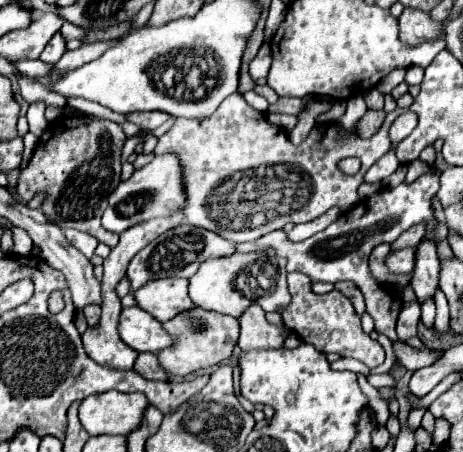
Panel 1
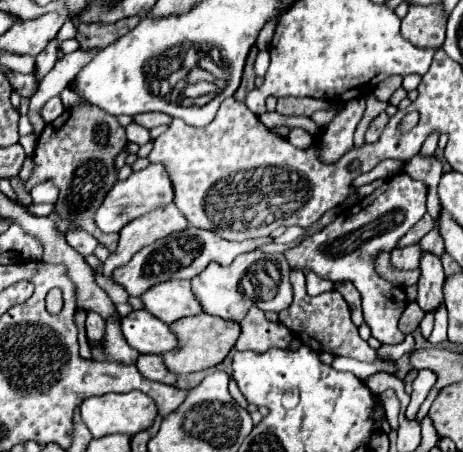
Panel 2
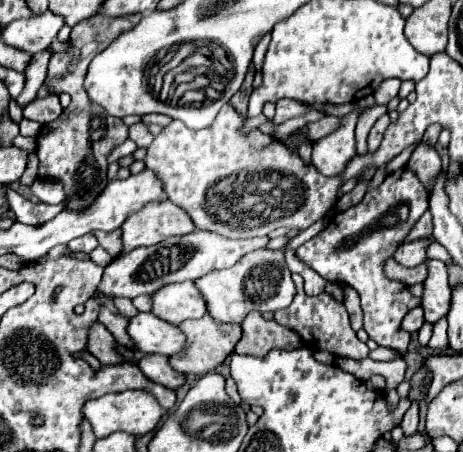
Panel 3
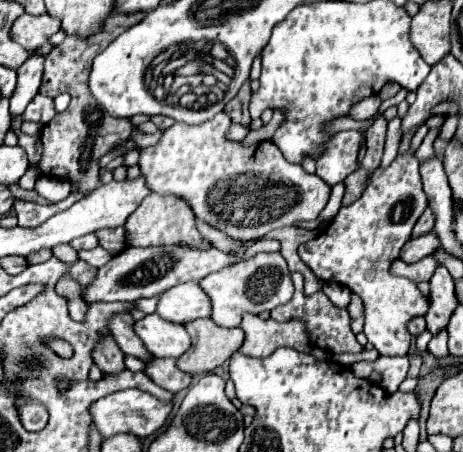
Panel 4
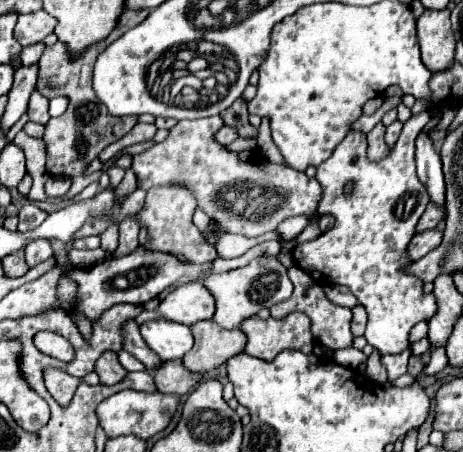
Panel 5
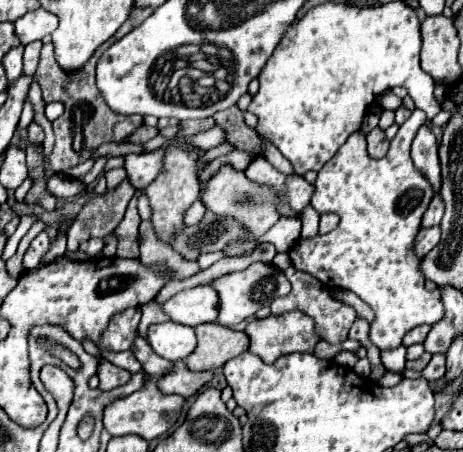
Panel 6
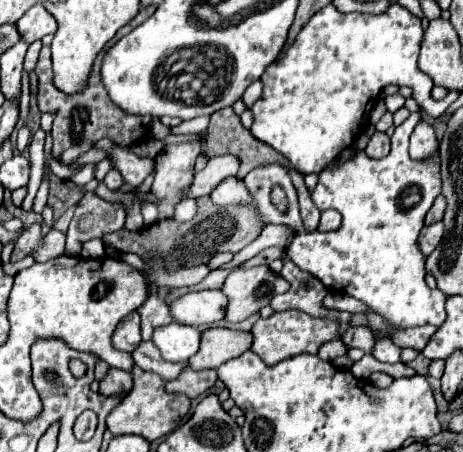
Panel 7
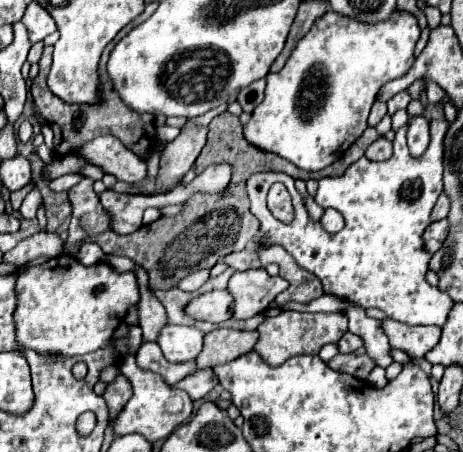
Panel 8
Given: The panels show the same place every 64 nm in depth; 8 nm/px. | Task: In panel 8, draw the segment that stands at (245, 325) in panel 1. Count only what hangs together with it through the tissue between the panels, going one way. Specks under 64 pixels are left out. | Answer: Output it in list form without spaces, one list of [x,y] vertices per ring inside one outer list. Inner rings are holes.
[[[282,310],[274,318],[264,318],[264,322],[256,328],[260,338],[254,350],[262,356],[262,360],[270,366],[280,366],[292,356],[298,354],[318,354],[324,344],[338,342],[342,334],[348,330],[348,318],[344,314],[310,314],[310,312],[294,312]]]

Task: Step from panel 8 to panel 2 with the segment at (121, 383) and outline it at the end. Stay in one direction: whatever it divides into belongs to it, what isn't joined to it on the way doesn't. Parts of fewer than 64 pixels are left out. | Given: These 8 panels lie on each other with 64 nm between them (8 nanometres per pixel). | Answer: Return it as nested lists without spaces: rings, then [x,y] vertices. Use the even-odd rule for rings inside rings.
[[[88,310],[86,334],[88,334],[88,342],[98,342],[104,336],[104,318],[98,312]]]

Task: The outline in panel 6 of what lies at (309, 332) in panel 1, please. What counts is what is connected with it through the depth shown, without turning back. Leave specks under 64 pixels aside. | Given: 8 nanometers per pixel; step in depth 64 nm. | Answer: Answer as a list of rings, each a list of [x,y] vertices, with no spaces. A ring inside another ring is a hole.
[[[293,265],[289,266],[284,272],[286,278],[292,284],[292,292],[284,298],[278,298],[270,304],[272,308],[272,314],[274,316],[280,316],[288,310],[300,310],[300,312],[306,312],[314,324],[316,324],[316,334],[326,340],[328,344],[342,344],[344,340],[348,340],[348,330],[352,326],[352,322],[356,320],[356,312],[354,308],[342,304],[342,302],[336,302],[334,298],[330,298],[328,290],[324,288],[324,284],[320,284],[320,280],[316,280],[314,276],[297,270]]]

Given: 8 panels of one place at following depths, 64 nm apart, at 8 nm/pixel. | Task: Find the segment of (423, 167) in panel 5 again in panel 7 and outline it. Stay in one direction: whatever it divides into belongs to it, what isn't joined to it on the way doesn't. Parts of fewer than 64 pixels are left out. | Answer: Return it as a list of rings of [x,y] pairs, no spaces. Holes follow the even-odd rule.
[[[420,120],[420,124],[414,128],[410,136],[410,156],[416,160],[426,160],[438,150],[438,140],[434,136],[434,128]]]

